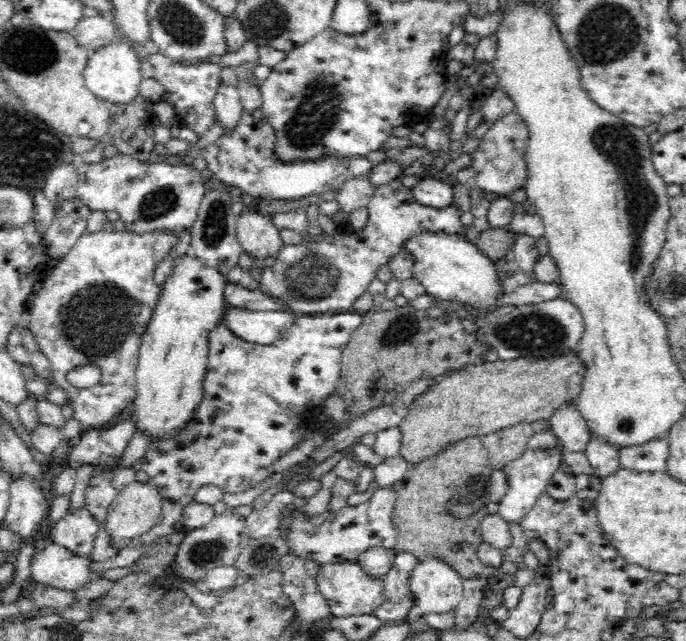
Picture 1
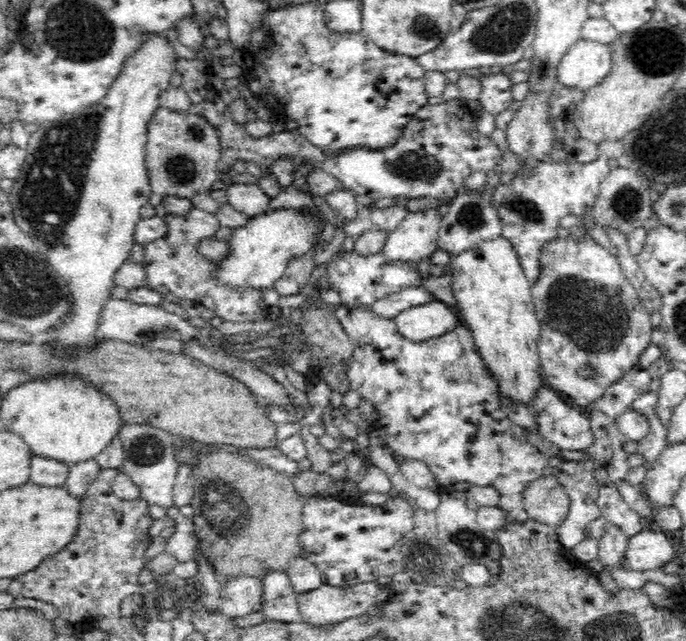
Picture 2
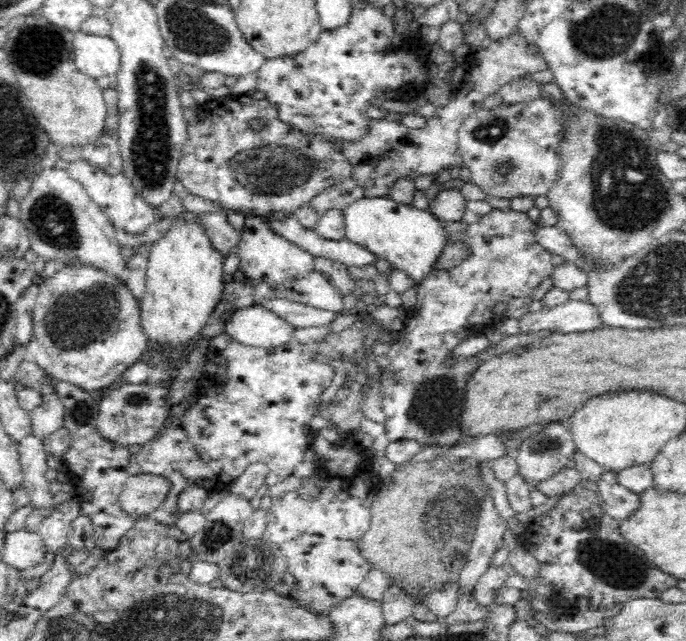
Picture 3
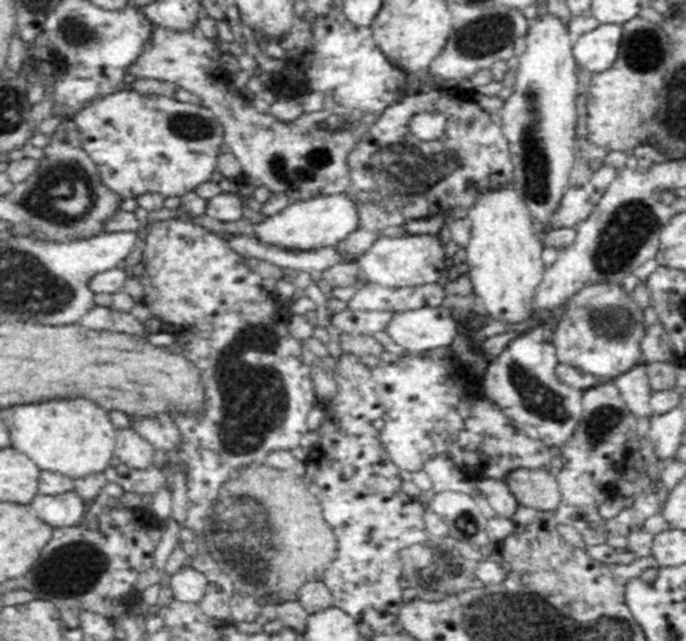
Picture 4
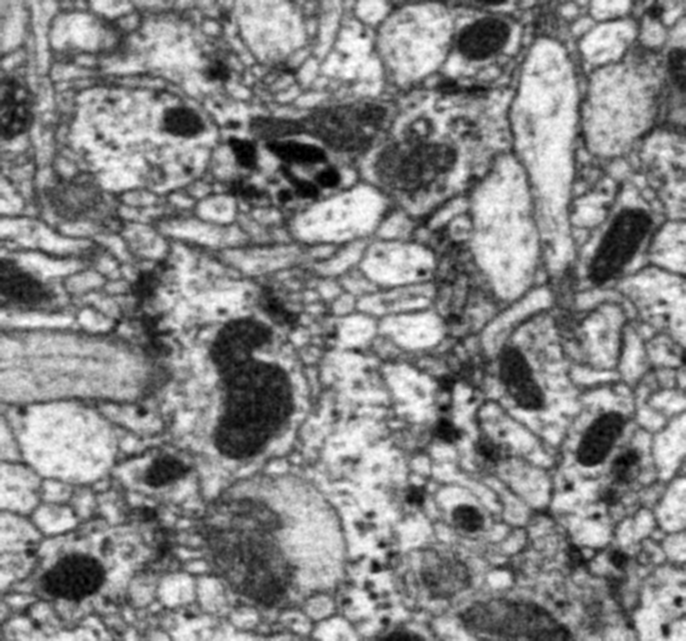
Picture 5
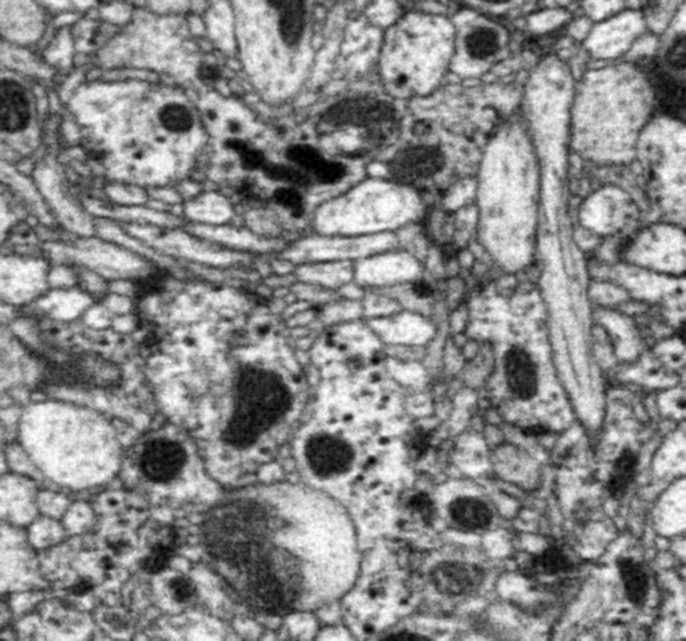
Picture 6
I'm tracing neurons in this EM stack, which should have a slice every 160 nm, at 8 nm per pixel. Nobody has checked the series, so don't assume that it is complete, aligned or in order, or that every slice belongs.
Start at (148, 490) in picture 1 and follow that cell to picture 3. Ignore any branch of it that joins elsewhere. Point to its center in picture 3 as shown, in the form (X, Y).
(142, 494)

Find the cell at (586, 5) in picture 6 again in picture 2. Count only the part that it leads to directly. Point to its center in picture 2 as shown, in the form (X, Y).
(632, 9)

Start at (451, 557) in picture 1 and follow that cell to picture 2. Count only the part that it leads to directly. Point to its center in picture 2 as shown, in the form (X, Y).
(250, 519)

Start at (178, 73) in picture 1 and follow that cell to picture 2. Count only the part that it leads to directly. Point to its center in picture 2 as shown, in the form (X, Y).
(496, 97)

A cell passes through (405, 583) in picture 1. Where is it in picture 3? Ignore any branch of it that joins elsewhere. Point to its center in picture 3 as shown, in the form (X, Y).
(396, 605)

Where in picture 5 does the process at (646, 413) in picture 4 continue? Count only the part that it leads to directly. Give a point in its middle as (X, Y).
(633, 363)

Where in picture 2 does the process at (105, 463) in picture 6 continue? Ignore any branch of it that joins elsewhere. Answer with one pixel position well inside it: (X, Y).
(63, 419)

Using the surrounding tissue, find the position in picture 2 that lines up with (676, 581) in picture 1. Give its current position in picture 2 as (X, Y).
(5, 584)

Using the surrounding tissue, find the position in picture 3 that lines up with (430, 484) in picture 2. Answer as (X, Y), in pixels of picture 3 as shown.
(255, 483)

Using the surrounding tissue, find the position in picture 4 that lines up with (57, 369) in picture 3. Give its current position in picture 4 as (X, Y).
(628, 369)

